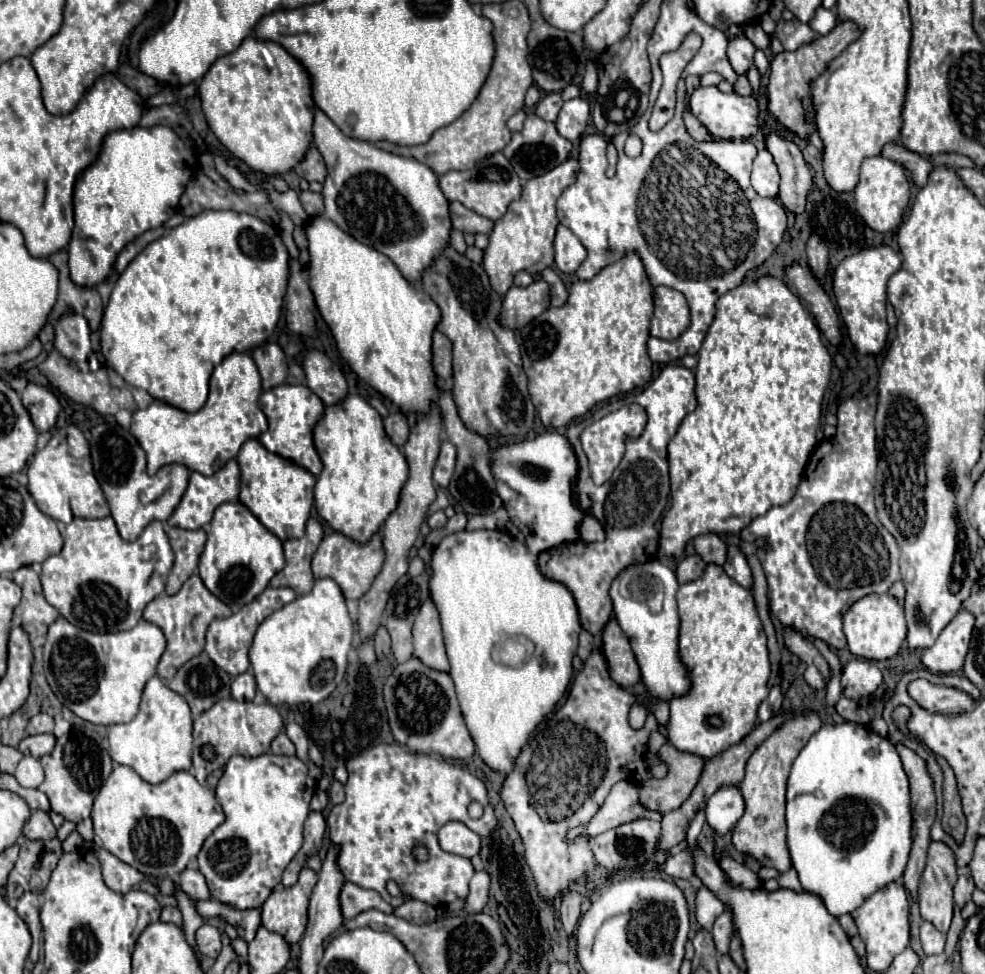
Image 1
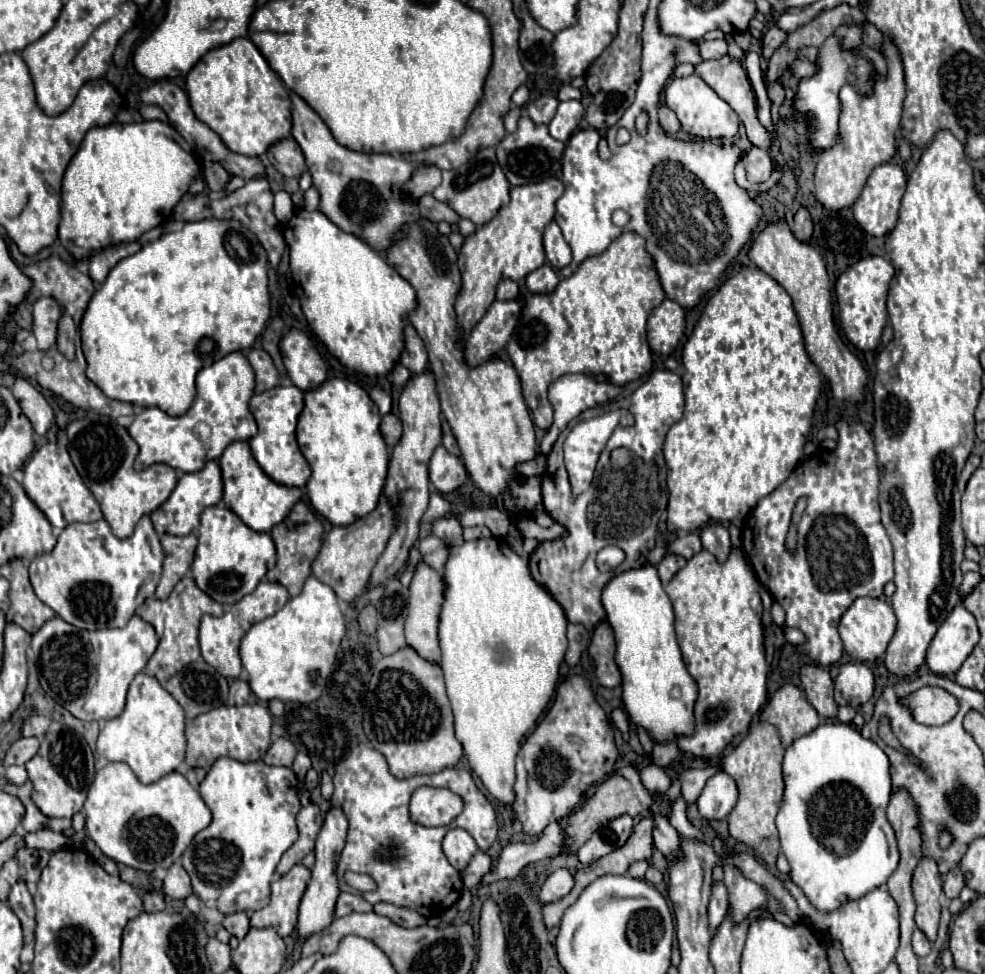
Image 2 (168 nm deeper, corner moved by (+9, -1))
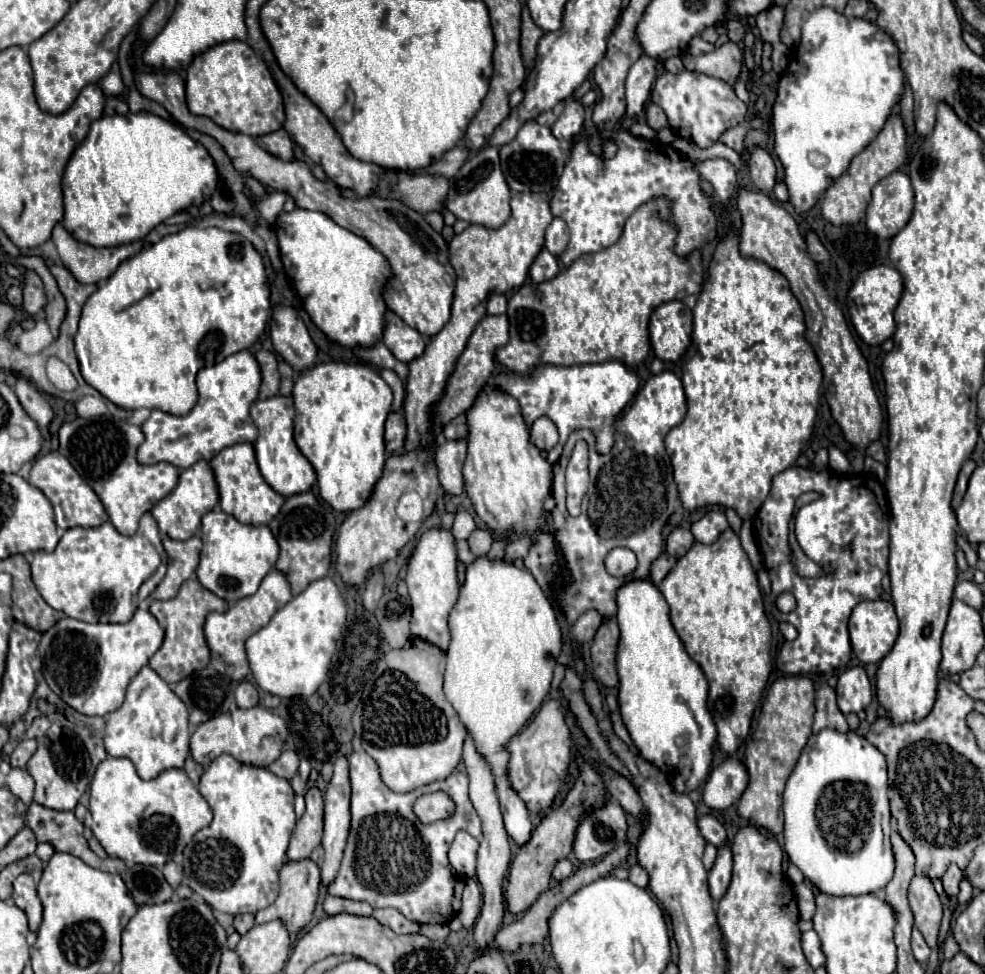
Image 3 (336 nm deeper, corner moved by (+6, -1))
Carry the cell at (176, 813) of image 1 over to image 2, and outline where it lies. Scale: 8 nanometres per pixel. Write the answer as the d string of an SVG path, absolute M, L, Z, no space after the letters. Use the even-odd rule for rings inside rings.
M107 763L103 769L97 771L93 785L89 787L89 795L83 805L83 812L86 835L95 841L95 845L109 859L129 865L129 867L135 867L145 873L167 871L169 865L173 865L181 857L181 853L189 847L193 837L201 829L205 829L211 821L211 813L209 813L207 805L203 803L201 795L197 793L197 789L193 789L189 785L189 781L181 773L173 771L155 783L143 785L135 777L135 773L131 771L131 767L127 763Z

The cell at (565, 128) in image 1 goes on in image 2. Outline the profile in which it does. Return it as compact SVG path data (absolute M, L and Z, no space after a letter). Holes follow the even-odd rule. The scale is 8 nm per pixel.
M561 101L555 117L549 123L549 133L565 143L571 137L571 133L579 127L581 119L583 119L583 105L579 101Z

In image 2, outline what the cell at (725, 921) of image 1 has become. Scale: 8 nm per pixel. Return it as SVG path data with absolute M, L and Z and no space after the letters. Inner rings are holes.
M723 881L713 883L711 887L711 897L709 897L709 927L715 931L721 921L725 919L727 911L729 911L729 901L727 901L727 889Z

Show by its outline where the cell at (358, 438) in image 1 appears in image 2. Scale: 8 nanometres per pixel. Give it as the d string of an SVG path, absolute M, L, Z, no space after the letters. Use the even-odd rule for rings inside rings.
M333 377L305 391L305 407L297 421L297 441L313 471L307 493L311 505L333 525L349 525L377 507L389 467L379 421L379 409L369 393L349 379Z

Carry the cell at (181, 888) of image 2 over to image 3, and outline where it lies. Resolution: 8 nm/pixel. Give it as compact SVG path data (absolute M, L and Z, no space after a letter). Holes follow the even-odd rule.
M168 861L168 863L162 867L162 873L164 873L168 885L172 885L172 889L178 889L178 885L182 883L182 877L184 877L182 867L176 865L174 861Z

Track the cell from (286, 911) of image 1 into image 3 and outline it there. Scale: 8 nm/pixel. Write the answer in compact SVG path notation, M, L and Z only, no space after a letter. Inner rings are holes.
M310 859L284 863L284 867L280 869L280 893L270 907L256 913L256 923L268 923L268 921L280 919L284 921L290 933L298 933L312 919L314 905L318 899L318 889L320 889L320 869L316 863L312 863Z

